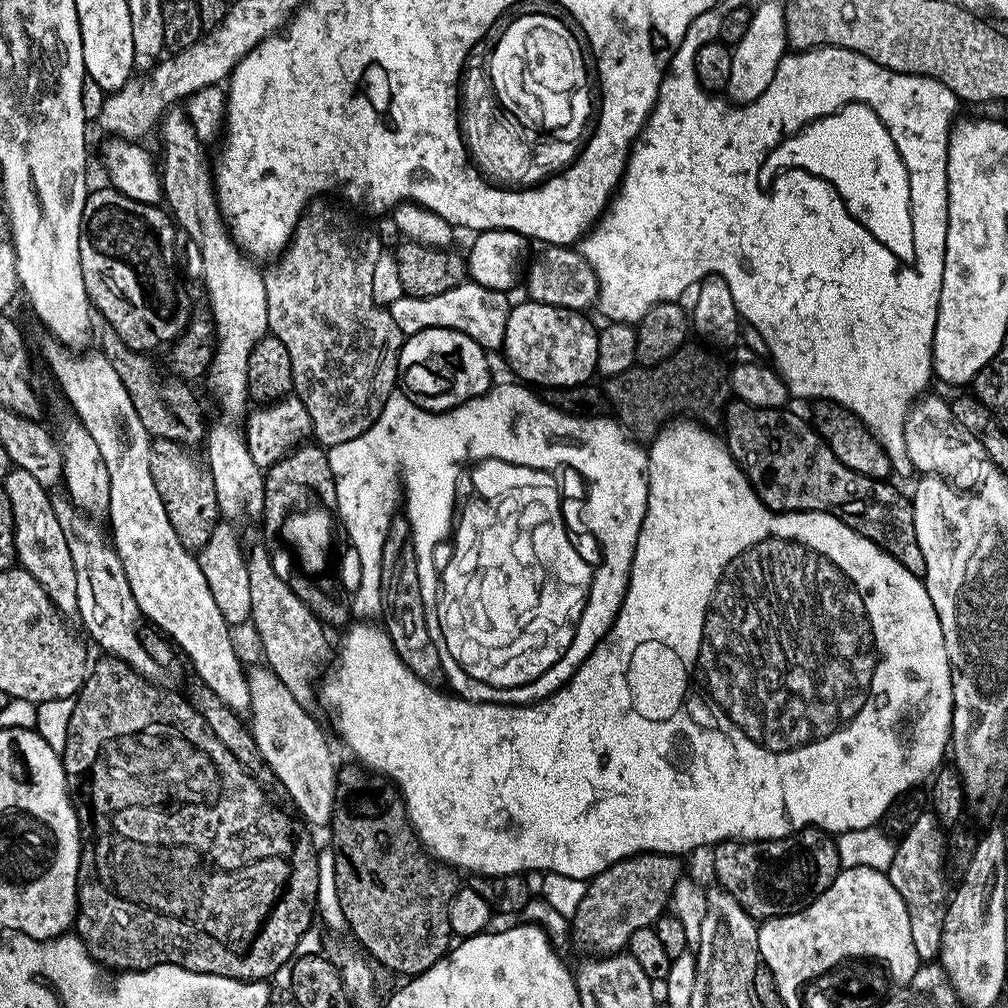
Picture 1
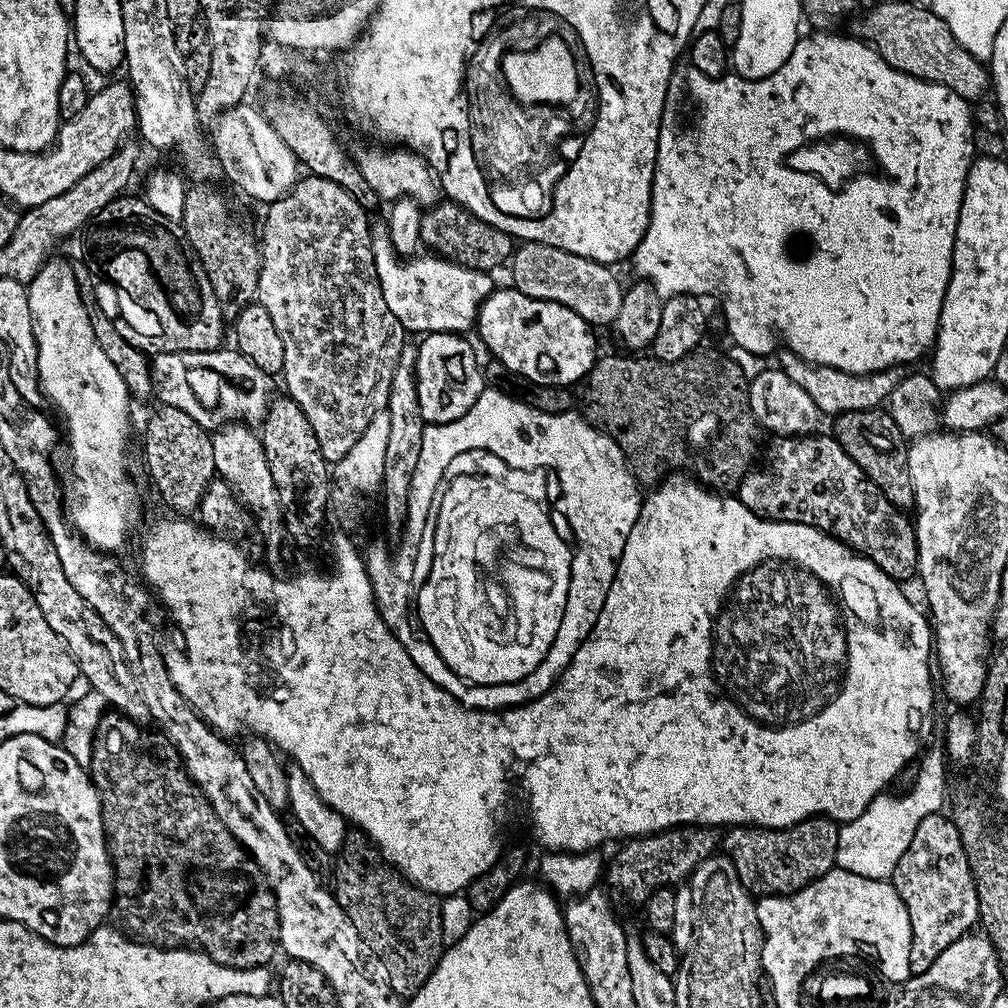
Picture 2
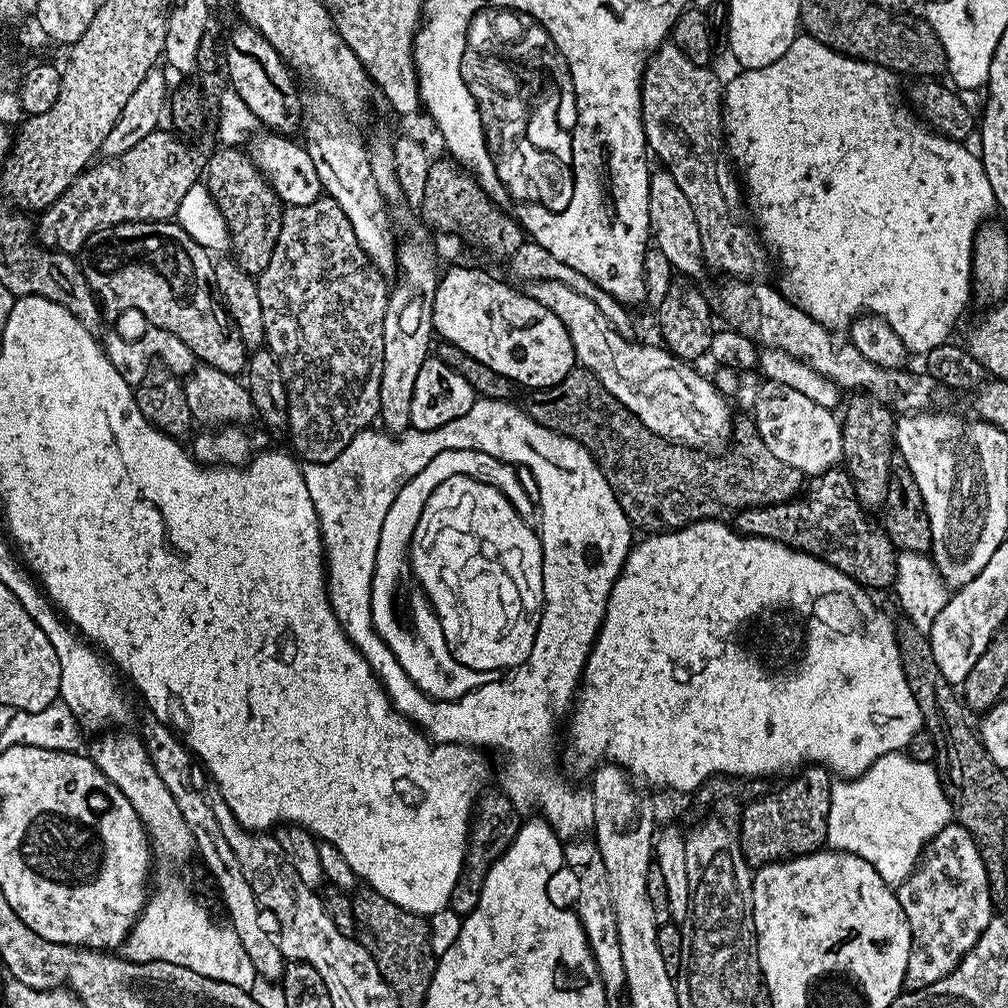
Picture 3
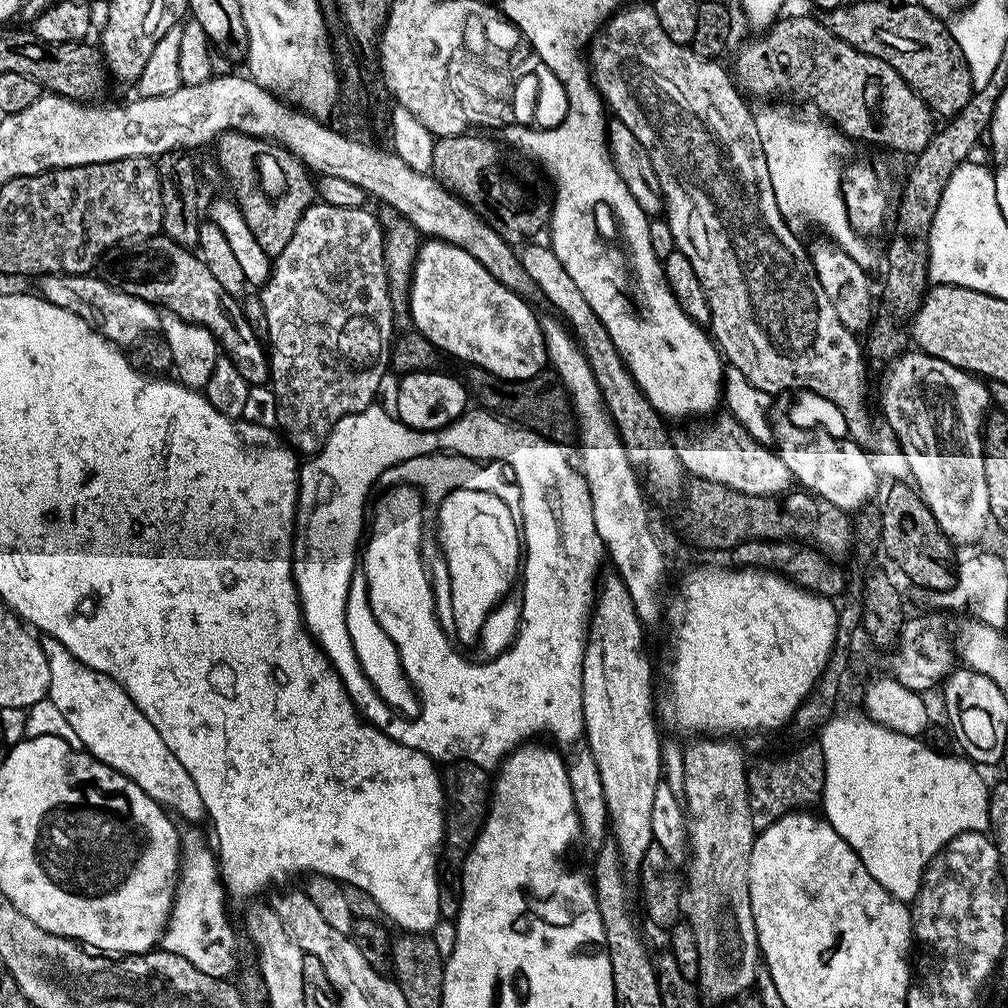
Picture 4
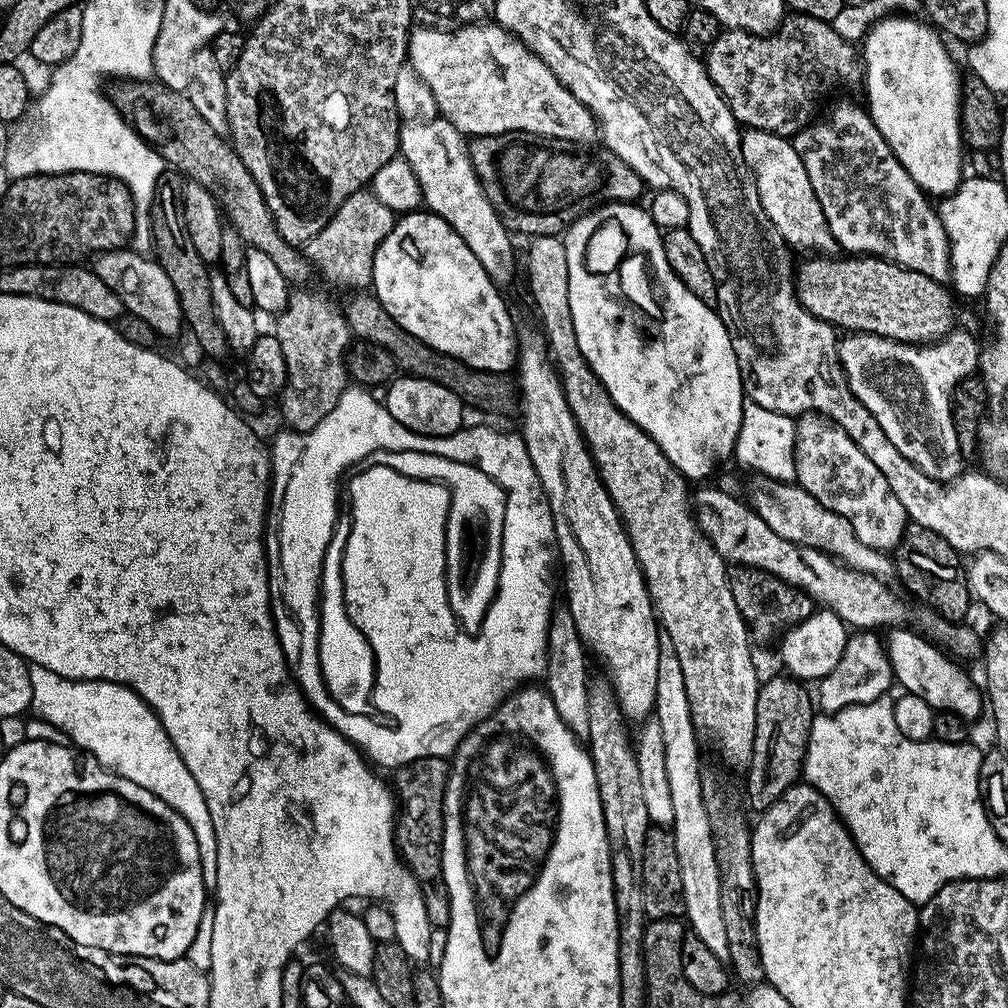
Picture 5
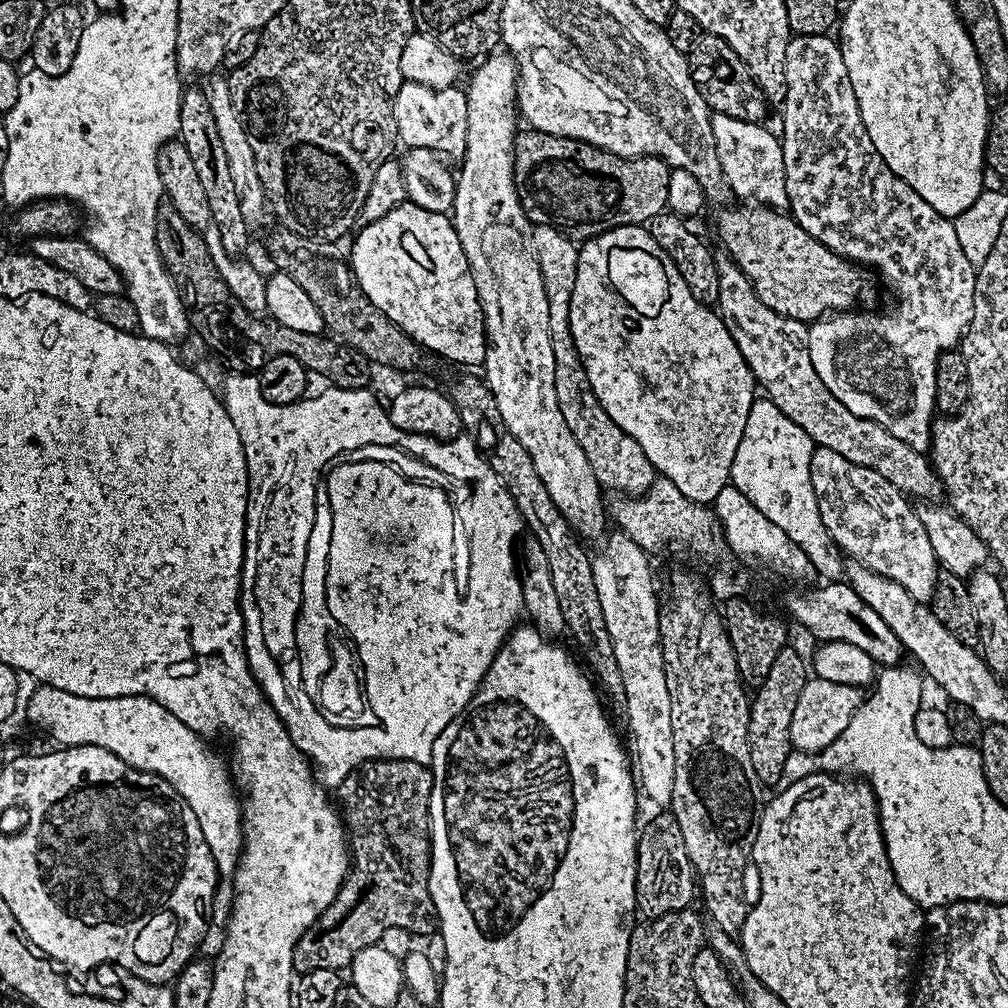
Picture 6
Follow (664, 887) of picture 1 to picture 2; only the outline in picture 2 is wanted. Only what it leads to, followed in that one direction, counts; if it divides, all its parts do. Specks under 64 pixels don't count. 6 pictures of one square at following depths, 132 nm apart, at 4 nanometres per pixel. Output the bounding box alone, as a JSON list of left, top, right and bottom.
[605,824,721,905]

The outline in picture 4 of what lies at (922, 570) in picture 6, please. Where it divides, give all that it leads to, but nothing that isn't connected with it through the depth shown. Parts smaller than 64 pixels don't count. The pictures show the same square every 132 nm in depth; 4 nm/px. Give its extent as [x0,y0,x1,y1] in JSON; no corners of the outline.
[771,415,878,513]

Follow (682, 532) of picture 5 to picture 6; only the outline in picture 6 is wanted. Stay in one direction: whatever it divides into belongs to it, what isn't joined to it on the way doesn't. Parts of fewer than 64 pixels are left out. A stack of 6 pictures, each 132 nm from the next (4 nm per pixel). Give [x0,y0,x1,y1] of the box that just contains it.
[532,224,657,496]

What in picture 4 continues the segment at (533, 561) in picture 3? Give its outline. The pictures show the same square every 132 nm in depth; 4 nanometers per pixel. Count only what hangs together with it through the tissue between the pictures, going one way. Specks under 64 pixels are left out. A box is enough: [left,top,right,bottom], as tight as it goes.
[434,488,522,640]

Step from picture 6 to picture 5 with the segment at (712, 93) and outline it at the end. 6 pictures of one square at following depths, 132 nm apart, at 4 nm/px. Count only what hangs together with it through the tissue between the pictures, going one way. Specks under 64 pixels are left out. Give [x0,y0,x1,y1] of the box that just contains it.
[706,14,862,138]

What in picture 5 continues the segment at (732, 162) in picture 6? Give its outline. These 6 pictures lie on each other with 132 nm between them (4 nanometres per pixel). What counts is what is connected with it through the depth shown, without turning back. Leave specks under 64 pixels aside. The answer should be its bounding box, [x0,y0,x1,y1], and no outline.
[740,128,840,257]

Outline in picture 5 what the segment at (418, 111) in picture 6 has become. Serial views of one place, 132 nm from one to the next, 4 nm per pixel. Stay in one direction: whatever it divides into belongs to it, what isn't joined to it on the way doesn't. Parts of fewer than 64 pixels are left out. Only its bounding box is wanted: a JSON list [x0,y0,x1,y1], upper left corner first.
[399,118,513,282]

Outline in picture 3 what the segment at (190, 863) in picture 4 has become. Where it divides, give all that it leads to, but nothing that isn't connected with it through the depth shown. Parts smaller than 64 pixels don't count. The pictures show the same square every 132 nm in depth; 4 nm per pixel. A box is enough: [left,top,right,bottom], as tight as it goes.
[90,730,258,990]

